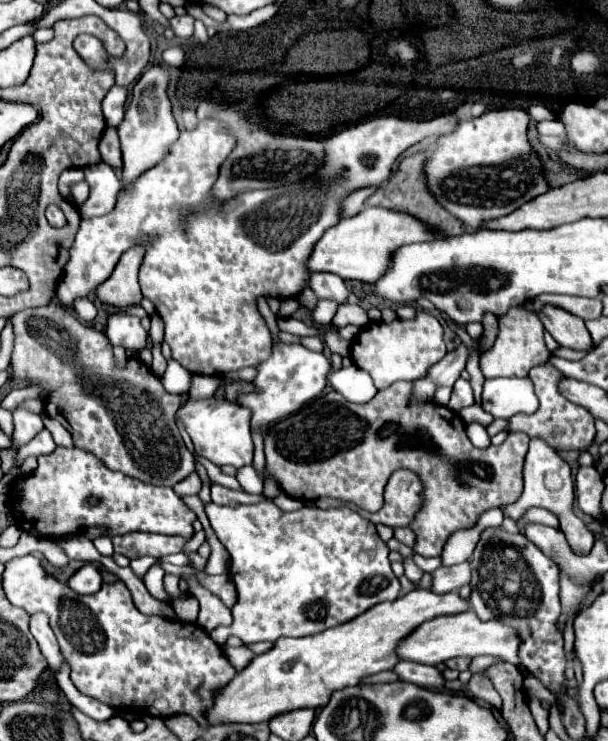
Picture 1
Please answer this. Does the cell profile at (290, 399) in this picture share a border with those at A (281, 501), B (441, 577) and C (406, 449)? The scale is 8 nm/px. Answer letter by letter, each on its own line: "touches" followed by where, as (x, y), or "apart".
A: apart
B: apart
C: touches (293, 413)

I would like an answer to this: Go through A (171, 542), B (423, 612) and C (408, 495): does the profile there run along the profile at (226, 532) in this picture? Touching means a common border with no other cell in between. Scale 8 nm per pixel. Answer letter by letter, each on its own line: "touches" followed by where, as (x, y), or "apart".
A: apart
B: touches (340, 624)
C: touches (362, 516)

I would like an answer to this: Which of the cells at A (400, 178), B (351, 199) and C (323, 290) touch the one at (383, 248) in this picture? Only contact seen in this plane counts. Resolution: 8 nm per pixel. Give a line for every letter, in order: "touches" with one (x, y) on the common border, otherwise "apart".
A: touches (410, 215)
B: touches (354, 215)
C: touches (330, 273)

